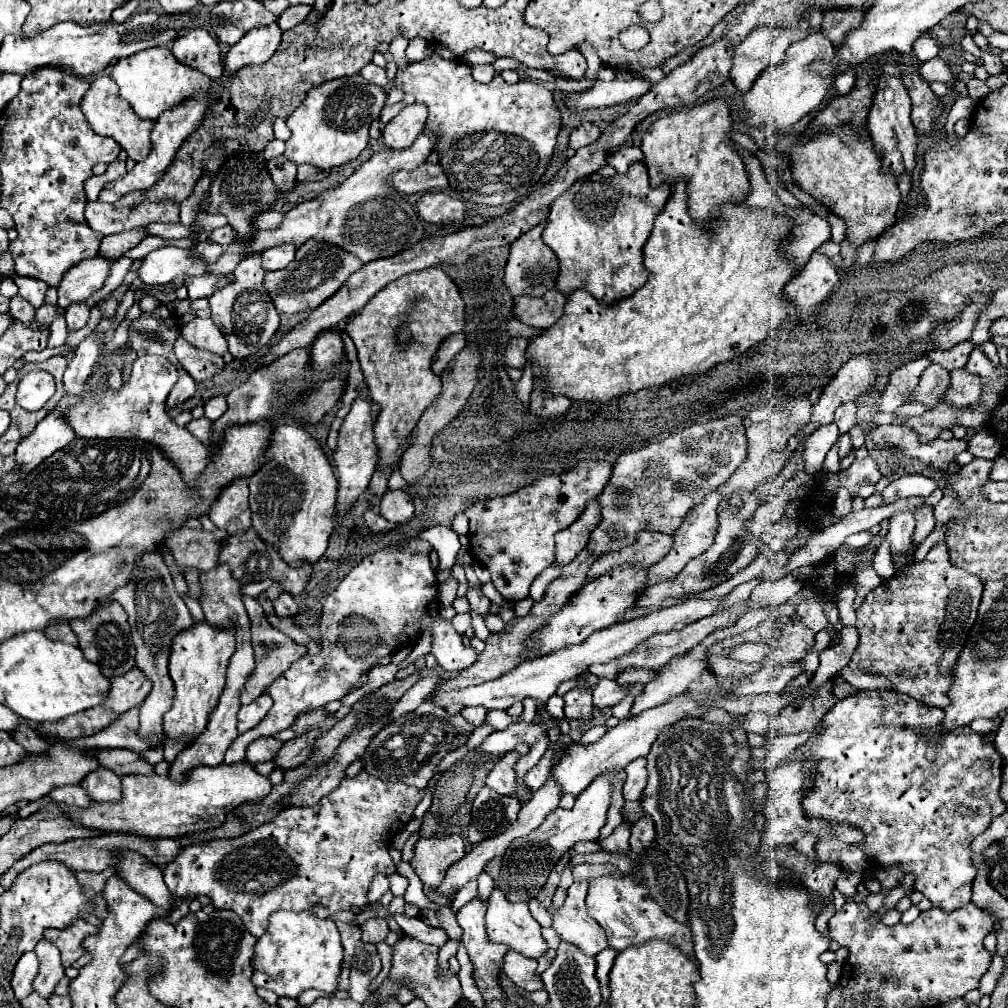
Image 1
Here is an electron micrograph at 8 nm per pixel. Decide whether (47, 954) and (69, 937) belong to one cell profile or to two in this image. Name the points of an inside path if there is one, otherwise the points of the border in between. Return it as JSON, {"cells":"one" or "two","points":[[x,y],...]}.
{"cells":"two","points":[[43,939],[48,939],[48,942],[52,942],[58,948],[62,966],[65,968]]}

